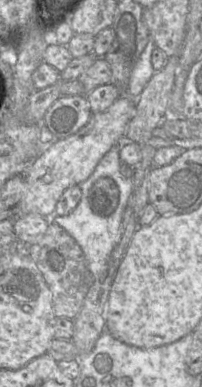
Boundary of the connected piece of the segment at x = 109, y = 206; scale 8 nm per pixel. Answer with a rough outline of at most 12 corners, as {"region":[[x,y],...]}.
{"region":[[117,142],[79,184],[68,215],[49,219],[82,248],[97,280],[108,268],[133,179]]}

